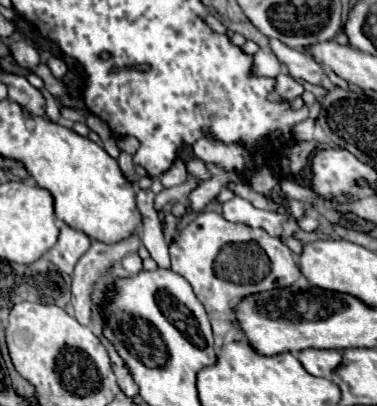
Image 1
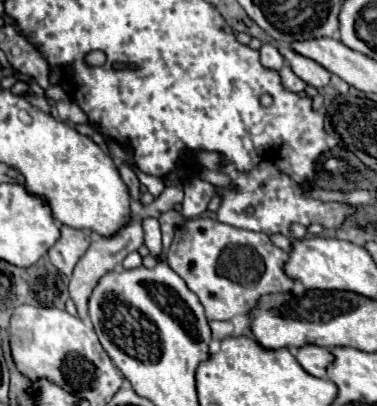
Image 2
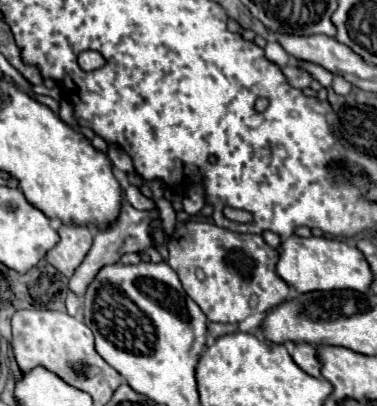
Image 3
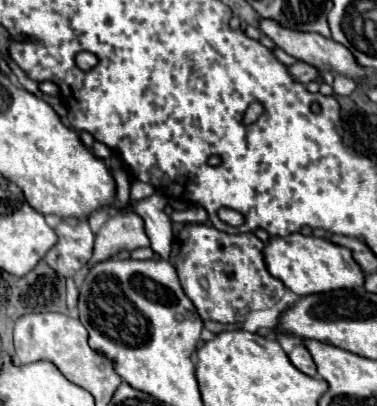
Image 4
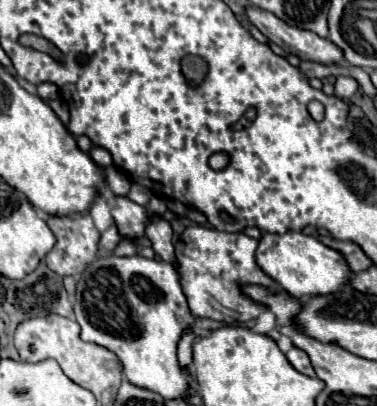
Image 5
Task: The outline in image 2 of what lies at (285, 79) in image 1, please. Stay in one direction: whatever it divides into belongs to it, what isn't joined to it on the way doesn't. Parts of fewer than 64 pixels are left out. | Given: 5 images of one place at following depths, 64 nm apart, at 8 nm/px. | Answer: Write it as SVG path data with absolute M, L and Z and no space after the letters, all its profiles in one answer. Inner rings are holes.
M284 66L284 68L280 70L280 78L282 78L282 86L284 86L288 92L300 94L300 92L306 88L306 82L300 80L300 78L290 70L290 66Z

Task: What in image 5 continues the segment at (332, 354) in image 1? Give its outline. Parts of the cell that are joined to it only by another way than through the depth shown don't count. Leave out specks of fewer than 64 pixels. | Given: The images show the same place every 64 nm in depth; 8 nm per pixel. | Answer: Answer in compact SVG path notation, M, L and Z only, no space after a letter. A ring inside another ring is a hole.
M292 348L290 352L286 352L286 358L290 360L290 364L298 370L298 372L302 372L302 374L306 374L306 376L316 376L314 374L314 368L312 368L312 364L310 364L310 358L308 358L308 354L304 352L304 350L300 350L300 348Z

